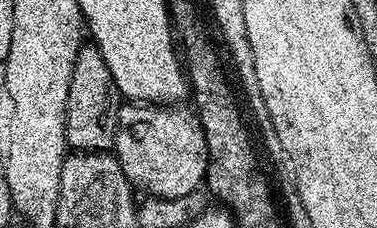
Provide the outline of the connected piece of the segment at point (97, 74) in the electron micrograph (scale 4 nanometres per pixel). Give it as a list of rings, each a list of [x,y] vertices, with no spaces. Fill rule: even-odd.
[[[94,45],[80,47],[73,61],[73,77],[69,77],[69,97],[65,105],[67,146],[79,153],[107,153],[115,145],[115,126],[119,123],[121,96],[105,57]]]

